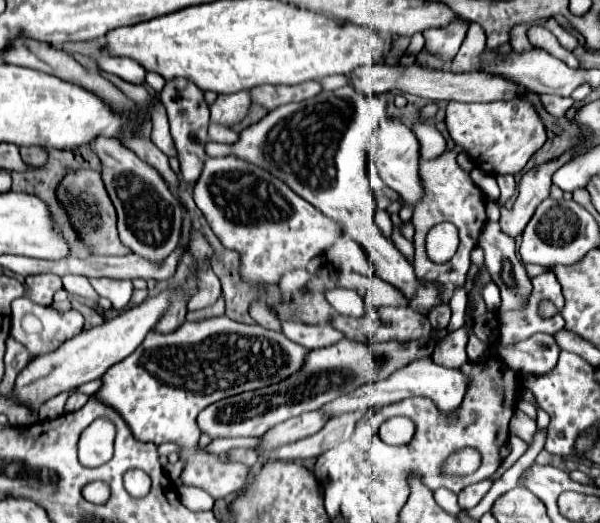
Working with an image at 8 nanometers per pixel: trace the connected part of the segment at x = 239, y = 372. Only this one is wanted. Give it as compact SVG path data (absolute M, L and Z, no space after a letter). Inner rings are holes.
M225 315L201 323L185 321L185 325L169 335L151 331L135 353L103 375L103 387L97 393L101 401L123 415L135 439L179 443L187 459L187 469L181 475L183 483L201 487L215 499L223 499L247 487L251 467L243 463L221 463L217 455L199 453L197 441L201 431L197 427L197 415L219 399L255 391L289 377L303 365L305 355L307 349L261 325L243 325Z

